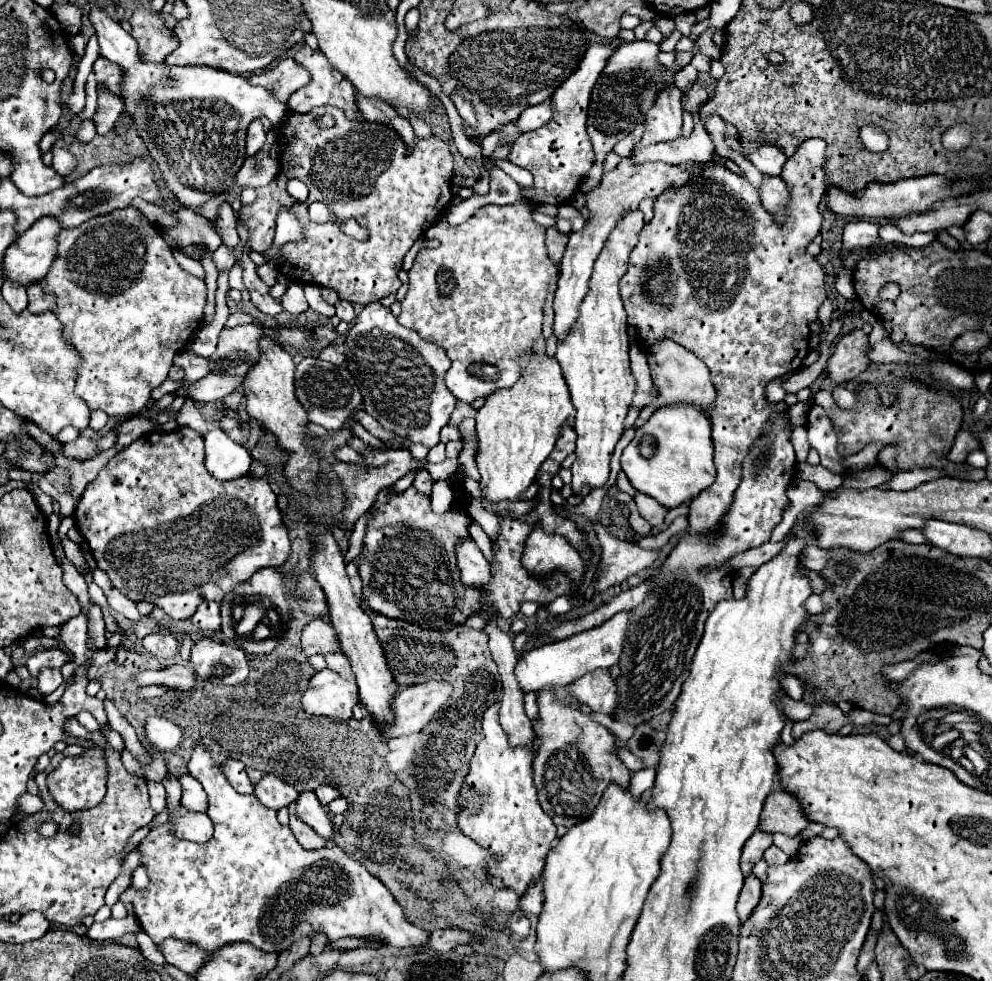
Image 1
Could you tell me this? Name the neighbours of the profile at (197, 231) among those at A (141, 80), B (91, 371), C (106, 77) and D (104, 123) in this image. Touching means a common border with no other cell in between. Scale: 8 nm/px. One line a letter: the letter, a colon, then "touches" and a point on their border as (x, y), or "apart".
A: touches (190, 209)
B: touches (164, 238)
C: apart
D: apart

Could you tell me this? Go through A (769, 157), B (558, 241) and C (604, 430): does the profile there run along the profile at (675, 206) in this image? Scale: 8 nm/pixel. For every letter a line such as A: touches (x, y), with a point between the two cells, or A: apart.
A: touches (782, 167)
B: apart
C: touches (626, 270)

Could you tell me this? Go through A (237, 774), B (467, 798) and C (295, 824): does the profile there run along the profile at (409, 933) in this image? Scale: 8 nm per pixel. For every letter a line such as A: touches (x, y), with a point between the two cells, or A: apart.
A: touches (232, 785)
B: apart
C: touches (300, 843)

